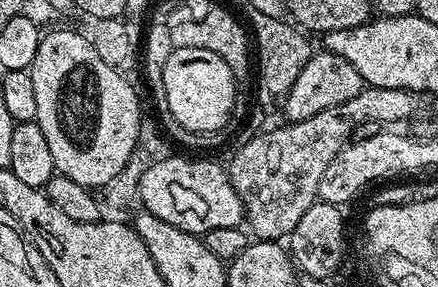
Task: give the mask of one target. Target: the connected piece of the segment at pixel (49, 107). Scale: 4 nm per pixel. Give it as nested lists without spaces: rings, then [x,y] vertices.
[[[78,30],[71,31],[51,31],[42,36],[37,45],[37,57],[33,57],[30,65],[30,73],[33,77],[33,90],[37,100],[37,113],[34,122],[39,124],[41,133],[45,133],[45,142],[49,144],[49,150],[53,152],[53,161],[55,162],[56,172],[65,177],[69,177],[69,181],[77,181],[77,185],[82,187],[90,187],[92,189],[103,189],[106,184],[116,177],[121,169],[125,169],[126,163],[131,159],[135,146],[138,145],[139,120],[141,111],[139,111],[139,99],[135,96],[135,91],[131,88],[132,80],[121,72],[114,71],[109,65],[101,61],[97,50],[85,39],[79,35]]]

